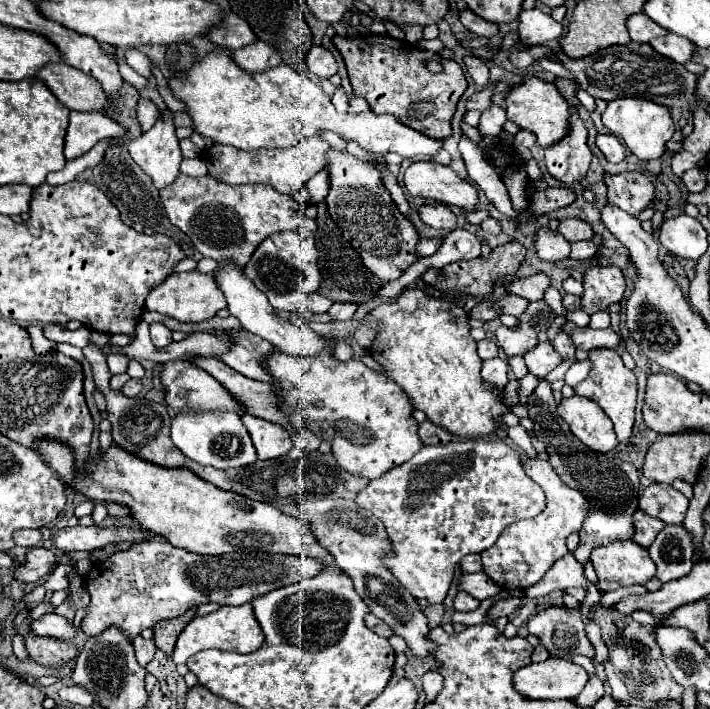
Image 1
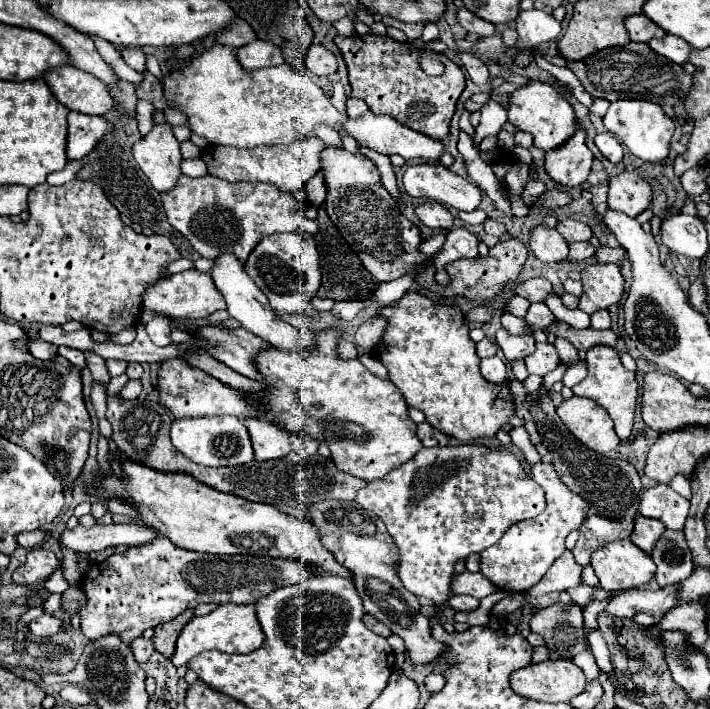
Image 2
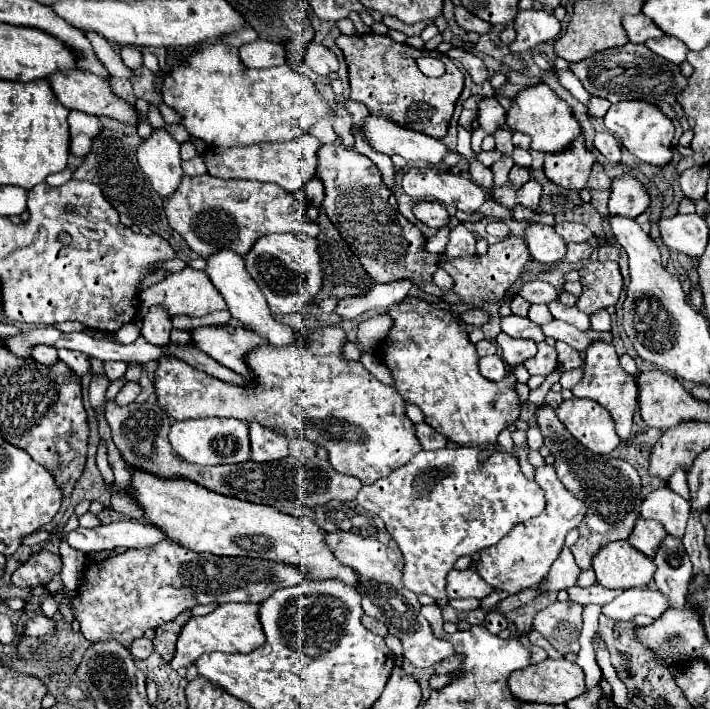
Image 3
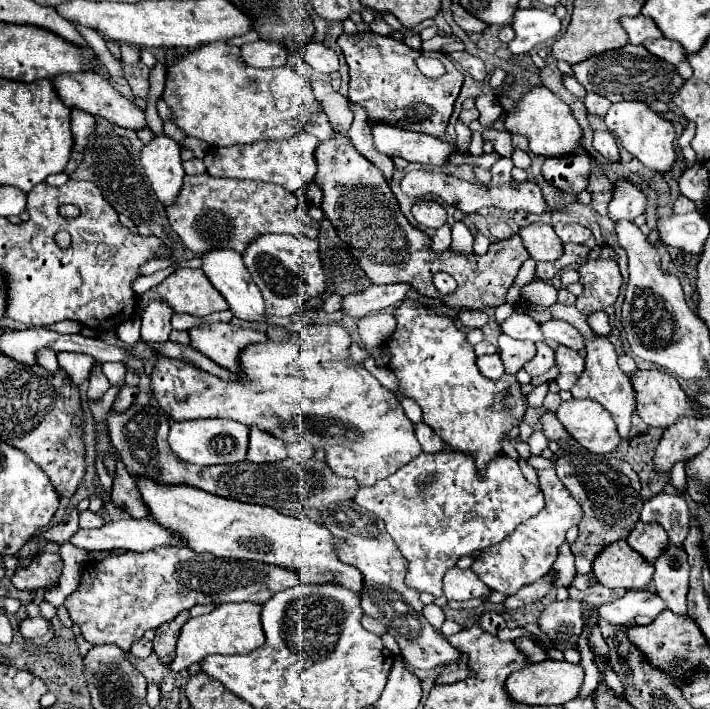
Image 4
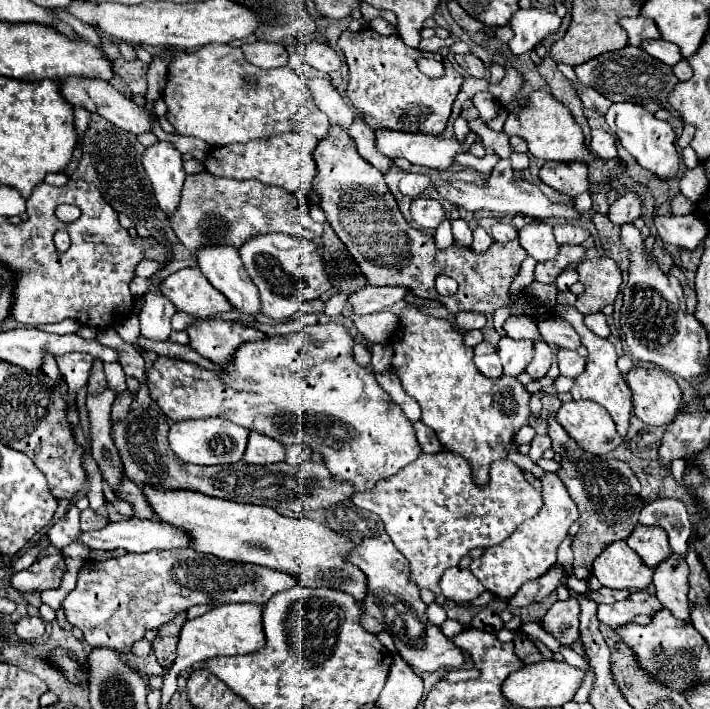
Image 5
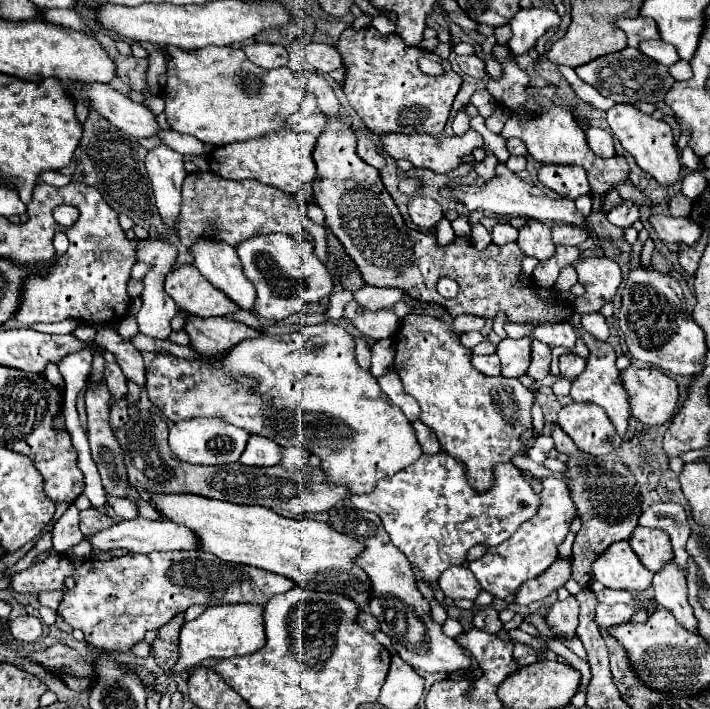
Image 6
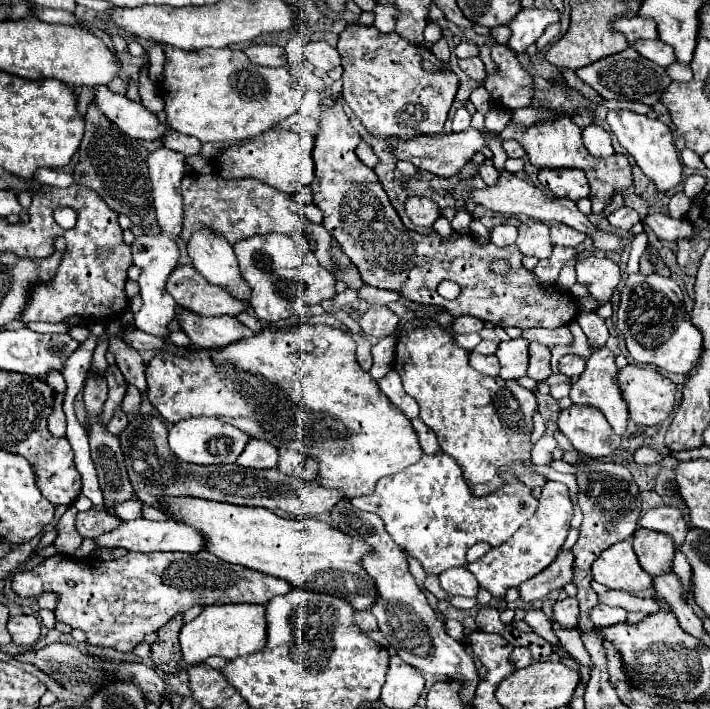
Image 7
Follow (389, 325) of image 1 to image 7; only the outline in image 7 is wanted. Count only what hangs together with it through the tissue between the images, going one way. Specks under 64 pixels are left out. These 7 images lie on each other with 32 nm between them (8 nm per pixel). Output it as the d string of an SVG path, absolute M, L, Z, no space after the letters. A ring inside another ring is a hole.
M424 320L426 328L410 332L406 338L398 338L396 344L396 364L394 370L402 378L404 390L418 402L420 406L420 418L426 426L434 430L440 442L440 450L448 456L452 456L464 474L466 484L470 486L474 496L488 496L504 484L504 472L500 466L508 466L510 472L516 474L522 484L528 488L536 488L546 484L546 478L530 468L530 452L534 444L530 442L532 436L532 418L538 410L538 400L530 390L524 390L518 386L516 380L502 380L502 378L490 378L468 364L468 352L458 348L452 342L452 334L444 332L436 322Z

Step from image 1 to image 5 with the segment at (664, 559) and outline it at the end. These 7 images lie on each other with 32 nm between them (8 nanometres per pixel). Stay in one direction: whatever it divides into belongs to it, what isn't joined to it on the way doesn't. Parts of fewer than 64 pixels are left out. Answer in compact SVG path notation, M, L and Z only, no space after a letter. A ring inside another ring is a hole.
M672 554L654 572L654 594L678 620L692 624L688 606L688 566L686 562Z

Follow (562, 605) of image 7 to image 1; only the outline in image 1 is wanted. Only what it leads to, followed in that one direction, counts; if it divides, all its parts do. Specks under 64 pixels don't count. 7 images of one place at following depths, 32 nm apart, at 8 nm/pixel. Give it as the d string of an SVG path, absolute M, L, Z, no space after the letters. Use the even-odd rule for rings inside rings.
M550 606L528 620L528 632L542 640L542 646L558 658L572 660L576 654L594 658L594 648L586 638L580 610Z

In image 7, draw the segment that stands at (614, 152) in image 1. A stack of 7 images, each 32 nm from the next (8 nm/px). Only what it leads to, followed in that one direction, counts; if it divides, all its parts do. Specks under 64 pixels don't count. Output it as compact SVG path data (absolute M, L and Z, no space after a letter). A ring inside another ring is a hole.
M594 124L588 126L588 128L584 128L584 132L582 132L582 144L584 144L584 148L592 156L606 158L606 156L614 154L614 148L610 144L610 134L604 128L594 126Z

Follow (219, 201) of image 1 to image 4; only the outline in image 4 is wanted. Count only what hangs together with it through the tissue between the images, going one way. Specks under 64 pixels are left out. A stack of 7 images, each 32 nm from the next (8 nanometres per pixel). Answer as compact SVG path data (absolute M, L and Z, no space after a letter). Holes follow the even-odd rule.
M208 172L184 176L178 200L168 208L168 220L184 246L194 254L202 254L212 248L232 248L242 252L250 240L268 232L300 234L304 226L320 228L318 222L312 222L302 202L282 186L254 180L214 178Z

